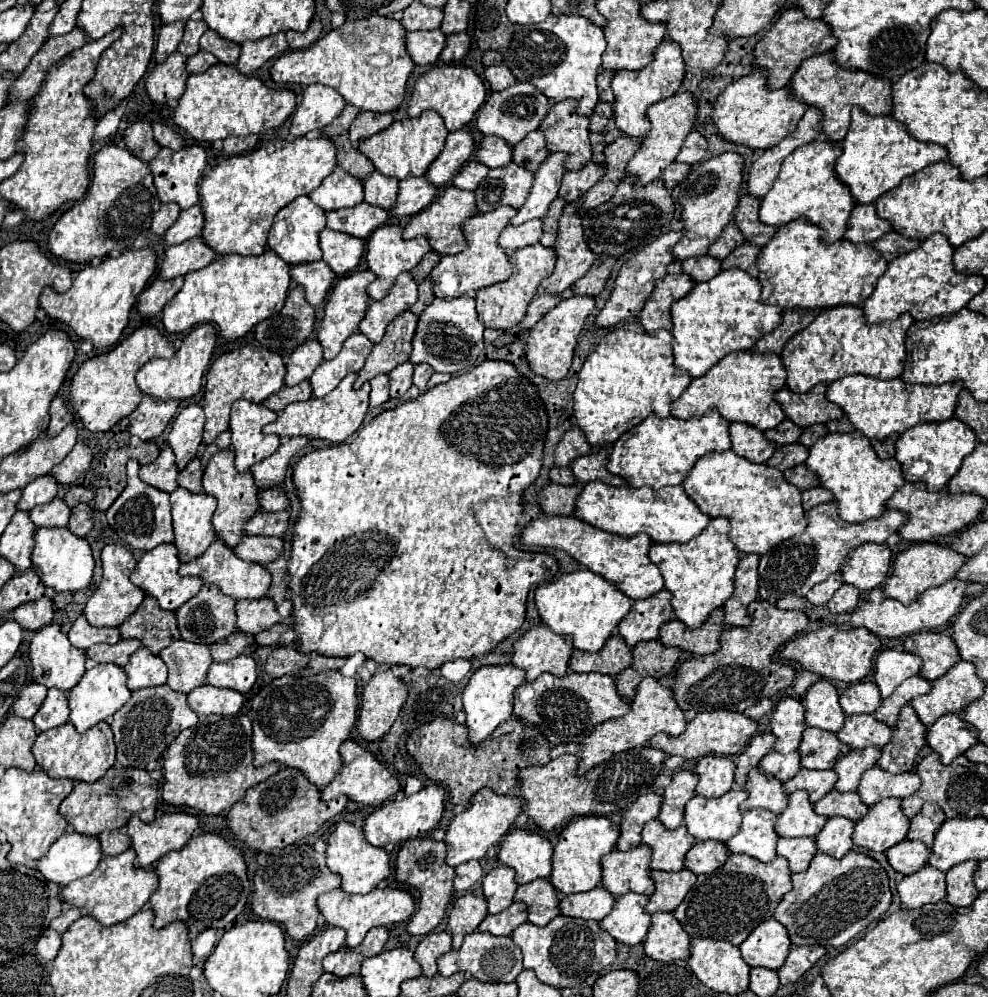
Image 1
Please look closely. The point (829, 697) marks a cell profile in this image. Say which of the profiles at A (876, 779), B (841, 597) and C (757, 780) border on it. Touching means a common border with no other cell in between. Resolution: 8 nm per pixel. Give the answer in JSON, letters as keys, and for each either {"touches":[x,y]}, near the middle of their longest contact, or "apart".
{"A":"apart","B":"apart","C":"apart"}

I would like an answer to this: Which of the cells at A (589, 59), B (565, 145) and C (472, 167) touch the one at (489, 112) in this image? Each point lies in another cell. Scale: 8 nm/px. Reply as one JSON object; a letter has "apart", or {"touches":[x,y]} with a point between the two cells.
{"A":{"touches":[537,88]},"B":{"touches":[545,116]},"C":"apart"}

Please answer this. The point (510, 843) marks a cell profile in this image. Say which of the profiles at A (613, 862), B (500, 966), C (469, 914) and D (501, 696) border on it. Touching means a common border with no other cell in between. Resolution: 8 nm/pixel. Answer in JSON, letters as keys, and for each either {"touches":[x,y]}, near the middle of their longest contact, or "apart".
{"A":"apart","B":"apart","C":"apart","D":"apart"}

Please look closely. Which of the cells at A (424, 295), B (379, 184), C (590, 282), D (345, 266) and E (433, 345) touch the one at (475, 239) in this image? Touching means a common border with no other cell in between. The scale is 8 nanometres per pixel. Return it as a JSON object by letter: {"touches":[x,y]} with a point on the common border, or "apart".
{"A":{"touches":[433,286]},"B":"apart","C":"apart","D":"apart","E":{"touches":[455,297]}}

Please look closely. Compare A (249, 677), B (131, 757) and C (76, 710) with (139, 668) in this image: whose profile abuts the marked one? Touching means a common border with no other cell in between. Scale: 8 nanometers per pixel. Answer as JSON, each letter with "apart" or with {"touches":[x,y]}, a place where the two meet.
{"A":"apart","B":{"touches":[149,686]},"C":{"touches":[126,680]}}

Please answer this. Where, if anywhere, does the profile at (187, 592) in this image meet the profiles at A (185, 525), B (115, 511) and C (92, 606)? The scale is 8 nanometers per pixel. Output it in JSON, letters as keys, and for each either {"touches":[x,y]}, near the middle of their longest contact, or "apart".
{"A":{"touches":[177,552]},"B":{"touches":[157,545]},"C":{"touches":[133,582]}}

